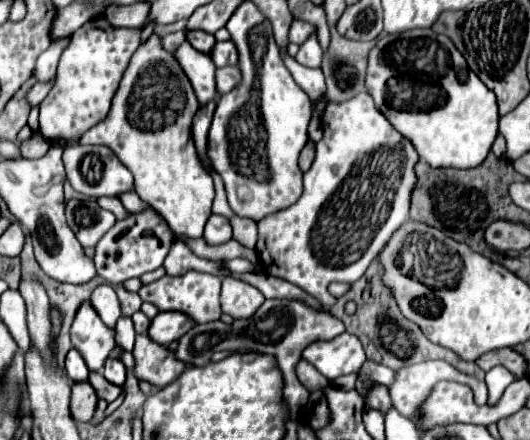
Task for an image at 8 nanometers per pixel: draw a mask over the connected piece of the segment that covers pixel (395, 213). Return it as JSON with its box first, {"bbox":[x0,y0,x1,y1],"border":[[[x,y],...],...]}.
{"bbox":[256,92,418,306],"border":[[[360,92],[358,96],[344,100],[344,102],[328,102],[324,112],[322,112],[322,128],[324,128],[324,138],[316,144],[316,158],[312,168],[304,174],[304,194],[300,196],[300,200],[296,204],[292,204],[290,208],[286,208],[284,212],[276,212],[274,216],[266,216],[266,220],[260,220],[258,224],[258,244],[256,244],[256,252],[260,262],[264,264],[264,272],[268,276],[274,278],[282,278],[288,280],[296,286],[300,286],[304,292],[308,292],[310,296],[314,296],[322,306],[332,306],[336,304],[336,298],[328,292],[328,284],[330,282],[356,282],[358,278],[362,278],[362,274],[368,270],[370,262],[378,256],[378,252],[384,248],[384,244],[388,242],[388,238],[392,236],[392,232],[398,230],[398,226],[402,222],[408,220],[408,210],[410,210],[410,192],[414,188],[414,164],[418,162],[418,154],[414,150],[414,146],[410,144],[410,140],[406,140],[400,132],[396,132],[392,128],[392,124],[374,108],[372,96],[368,92]]]}

